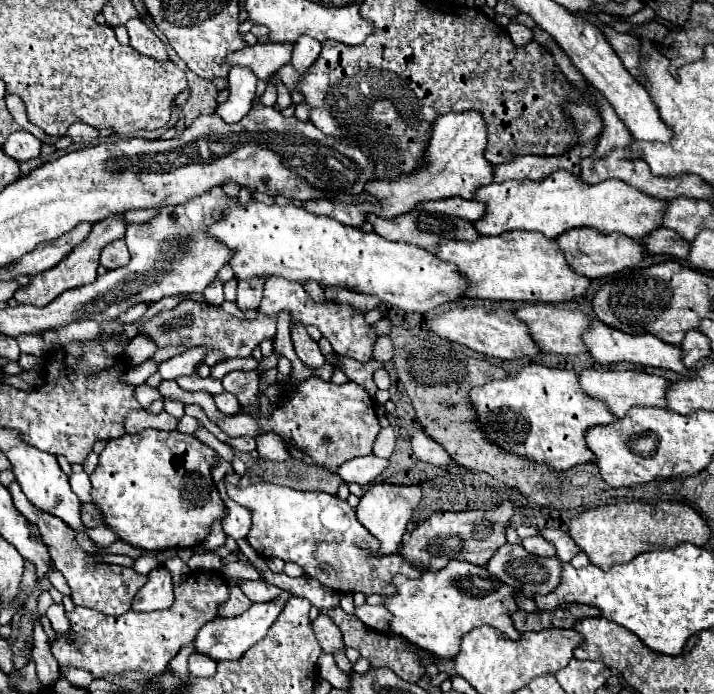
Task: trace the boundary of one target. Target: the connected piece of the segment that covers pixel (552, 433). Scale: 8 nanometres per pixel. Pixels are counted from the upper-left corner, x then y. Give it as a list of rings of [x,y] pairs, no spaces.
[[[530,364],[516,376],[472,388],[468,400],[478,416],[476,424],[484,428],[484,436],[490,442],[510,454],[552,466],[552,470],[560,472],[594,460],[594,454],[584,444],[586,428],[616,420],[602,402],[582,392],[576,372],[546,368],[542,364]]]

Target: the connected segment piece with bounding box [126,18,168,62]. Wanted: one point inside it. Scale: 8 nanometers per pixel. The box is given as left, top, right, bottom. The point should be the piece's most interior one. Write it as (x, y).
(142, 39)

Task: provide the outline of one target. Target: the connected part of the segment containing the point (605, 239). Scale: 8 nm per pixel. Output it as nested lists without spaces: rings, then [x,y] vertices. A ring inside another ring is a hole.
[[[572,228],[556,238],[560,252],[566,256],[568,266],[586,278],[602,278],[624,268],[632,268],[640,264],[640,242],[628,238],[624,234],[602,234],[590,228]]]

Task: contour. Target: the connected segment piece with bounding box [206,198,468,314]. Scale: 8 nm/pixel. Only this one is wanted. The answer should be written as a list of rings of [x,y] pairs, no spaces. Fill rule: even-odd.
[[[226,198],[224,214],[216,224],[208,226],[206,232],[232,250],[232,258],[228,264],[232,266],[236,280],[270,278],[270,276],[282,276],[288,282],[298,282],[298,284],[306,284],[314,280],[322,288],[328,286],[346,288],[362,296],[374,296],[382,304],[390,304],[404,312],[422,312],[422,314],[438,308],[440,304],[462,298],[462,292],[468,286],[464,278],[460,278],[456,266],[438,260],[432,252],[420,246],[406,244],[406,242],[388,242],[376,232],[368,234],[360,228],[344,226],[326,216],[314,216],[296,204],[288,204],[288,206],[264,204],[258,202],[256,198],[250,198],[246,204],[240,204],[238,198]]]

